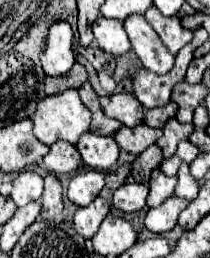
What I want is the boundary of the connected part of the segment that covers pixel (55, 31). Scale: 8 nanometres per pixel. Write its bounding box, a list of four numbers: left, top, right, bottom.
[41,22,73,76]

